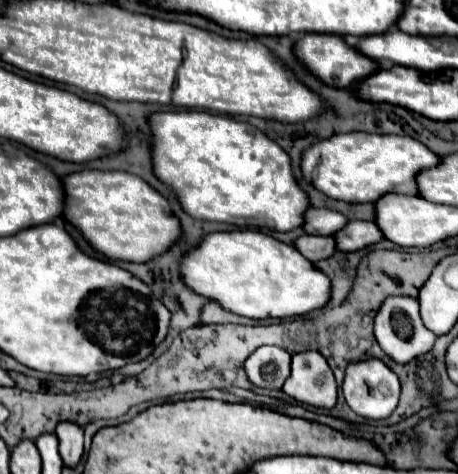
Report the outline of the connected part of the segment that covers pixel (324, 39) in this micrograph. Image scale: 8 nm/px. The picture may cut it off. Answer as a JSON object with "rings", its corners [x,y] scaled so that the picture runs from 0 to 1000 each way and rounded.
{"rings":[[[662,72],[644,89],[644,114],[657,131],[666,131],[666,139],[688,160],[697,160],[705,173],[736,181],[736,186],[775,181],[779,173],[797,169],[819,148],[828,148],[828,135],[819,127],[788,114],[775,97],[758,93],[749,76],[736,76],[736,72]]]}

